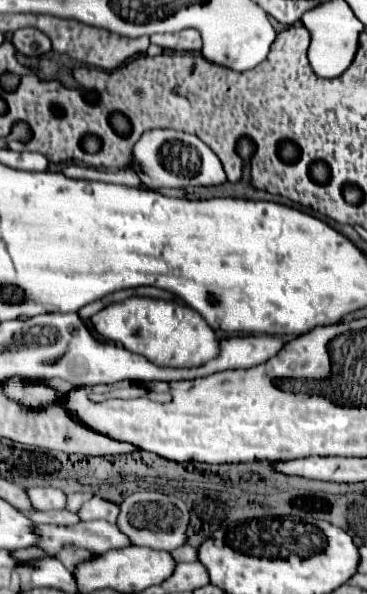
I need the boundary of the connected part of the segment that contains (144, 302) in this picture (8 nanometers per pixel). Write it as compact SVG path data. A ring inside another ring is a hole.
M131 297L111 303L91 317L97 333L109 341L119 341L125 349L145 355L155 365L163 367L197 367L213 359L219 351L217 337L205 319L191 307L167 299Z

